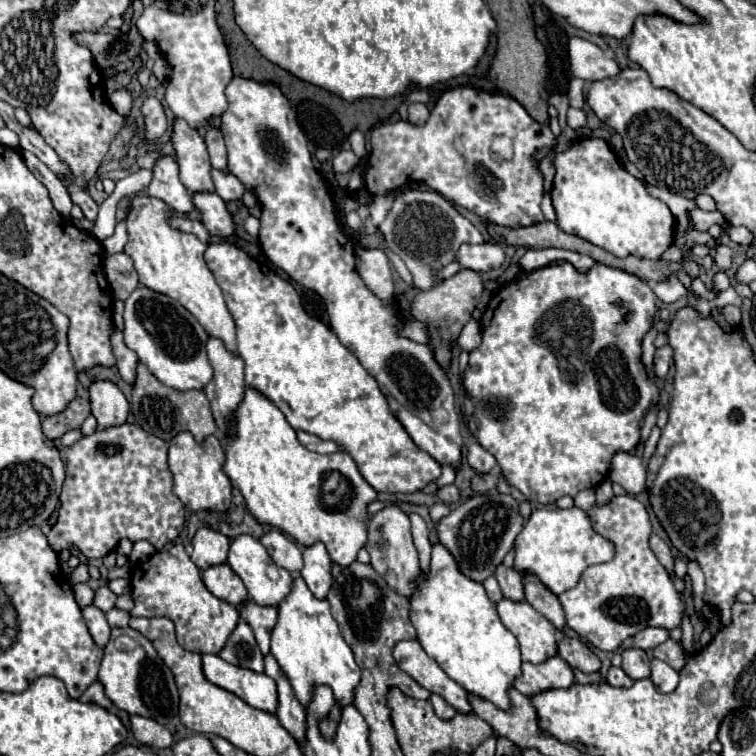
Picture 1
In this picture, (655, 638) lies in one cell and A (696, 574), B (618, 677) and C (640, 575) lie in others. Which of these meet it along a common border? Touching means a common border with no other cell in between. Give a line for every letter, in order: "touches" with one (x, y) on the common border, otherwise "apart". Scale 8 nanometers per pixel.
A: apart
B: apart
C: touches (648, 627)

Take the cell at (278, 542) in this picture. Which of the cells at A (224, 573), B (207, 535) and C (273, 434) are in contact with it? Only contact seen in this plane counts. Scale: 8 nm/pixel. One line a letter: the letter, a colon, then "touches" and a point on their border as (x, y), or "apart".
A: apart
B: apart
C: touches (287, 534)

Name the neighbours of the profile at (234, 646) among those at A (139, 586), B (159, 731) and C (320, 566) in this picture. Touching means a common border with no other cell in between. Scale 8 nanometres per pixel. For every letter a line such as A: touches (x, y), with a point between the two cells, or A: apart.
A: touches (230, 635)
B: apart
C: apart

